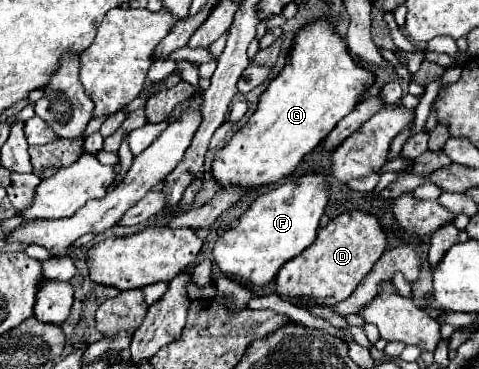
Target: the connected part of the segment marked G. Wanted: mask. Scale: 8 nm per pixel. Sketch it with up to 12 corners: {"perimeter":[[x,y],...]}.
{"perimeter":[[333,24],[297,32],[249,122],[217,150],[221,186],[291,176],[375,74]]}

